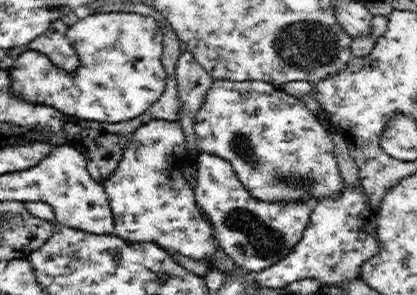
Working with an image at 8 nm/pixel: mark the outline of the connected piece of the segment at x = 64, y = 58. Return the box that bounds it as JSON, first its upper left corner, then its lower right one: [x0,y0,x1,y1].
[26,19,80,72]

